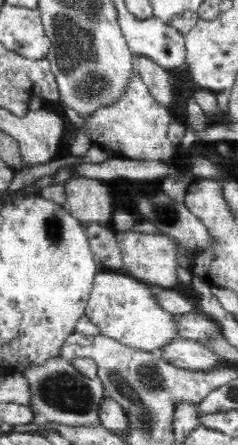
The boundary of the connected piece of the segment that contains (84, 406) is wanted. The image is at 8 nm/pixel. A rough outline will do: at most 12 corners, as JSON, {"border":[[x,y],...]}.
{"border":[[63,357],[26,368],[31,410],[46,421],[99,420],[105,388]]}

